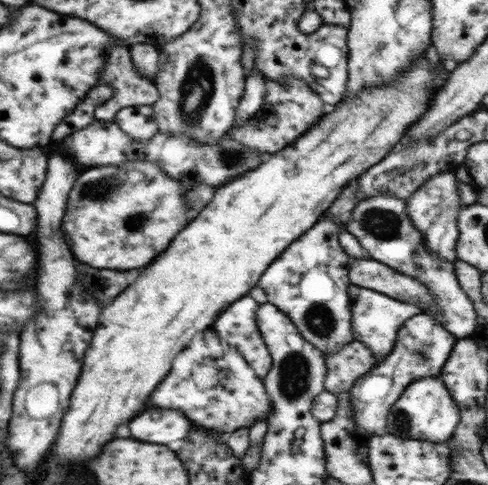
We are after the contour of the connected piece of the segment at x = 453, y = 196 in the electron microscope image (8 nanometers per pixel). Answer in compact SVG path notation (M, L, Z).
M451 168L430 177L406 199L408 215L410 215L416 229L420 230L423 235L427 250L450 263L457 260L458 214L463 206L458 194L460 182L461 180L456 177L454 169Z

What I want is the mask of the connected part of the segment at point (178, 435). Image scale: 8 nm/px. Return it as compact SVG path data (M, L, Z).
M150 408L134 418L128 428L130 434L142 442L170 444L174 440L186 438L192 424L184 414L180 414L180 410Z

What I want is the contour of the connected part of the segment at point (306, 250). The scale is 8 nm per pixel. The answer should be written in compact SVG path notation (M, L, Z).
M324 215L272 264L260 278L268 303L286 313L300 334L323 354L336 354L354 341L352 331L349 263L353 260L339 242L342 226Z

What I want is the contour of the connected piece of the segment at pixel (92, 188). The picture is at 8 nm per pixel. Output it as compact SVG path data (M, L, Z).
M134 159L122 166L96 166L78 176L72 184L72 192L68 198L68 210L64 216L64 232L70 242L74 256L90 264L94 268L110 268L110 270L132 270L144 264L150 264L158 252L162 254L172 238L186 226L190 203L186 198L186 190L182 181L168 176L155 162Z

